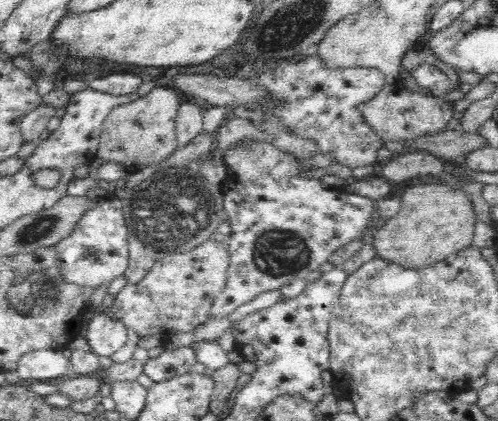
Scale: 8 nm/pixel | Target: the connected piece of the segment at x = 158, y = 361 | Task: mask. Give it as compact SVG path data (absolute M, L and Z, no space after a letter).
M193 345L165 350L155 359L149 359L144 364L144 371L152 381L166 381L183 373L193 372L197 363Z

